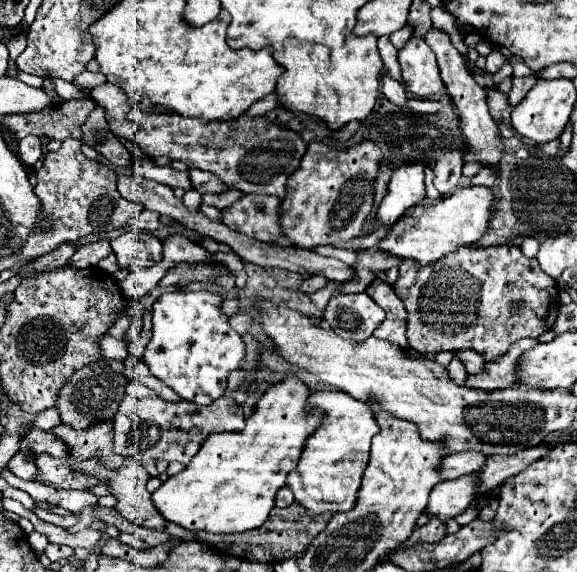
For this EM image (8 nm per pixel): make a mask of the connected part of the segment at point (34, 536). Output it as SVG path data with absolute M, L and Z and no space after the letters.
M33 531L31 534L28 534L27 541L29 541L29 544L35 553L39 555L44 552L46 545L49 543L47 537L37 531Z

